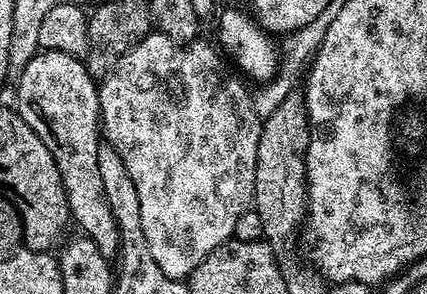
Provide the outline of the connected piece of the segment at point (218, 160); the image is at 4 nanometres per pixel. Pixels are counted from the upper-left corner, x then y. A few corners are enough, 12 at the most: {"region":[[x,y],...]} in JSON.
{"region":[[198,37],[99,87],[148,254],[190,274],[255,195],[262,116]]}

